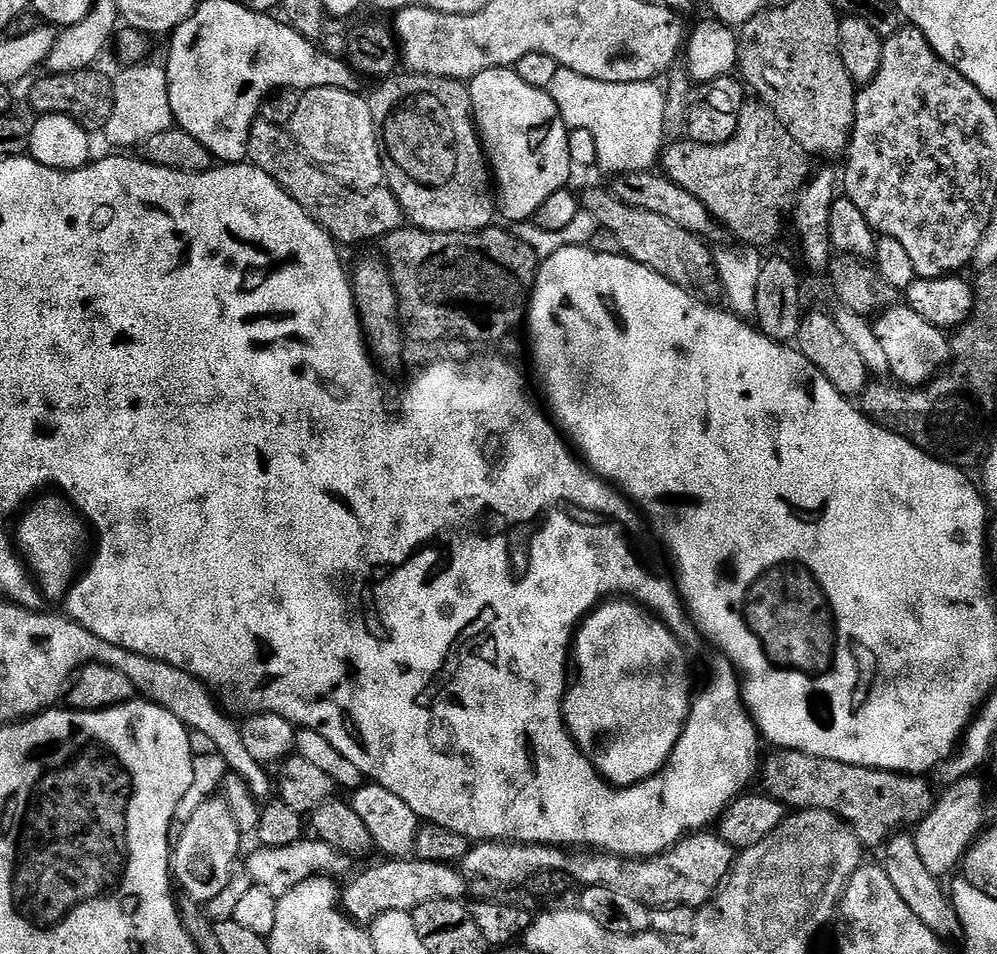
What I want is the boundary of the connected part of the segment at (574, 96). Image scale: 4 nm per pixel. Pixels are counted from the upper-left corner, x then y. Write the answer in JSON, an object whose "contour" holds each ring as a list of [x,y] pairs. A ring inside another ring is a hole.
{"contour":[[[561,68],[554,74],[554,82],[550,82],[547,91],[551,92],[564,123],[569,129],[586,130],[594,138],[594,146],[598,150],[596,159],[599,171],[609,172],[609,177],[629,176],[635,172],[650,172],[657,167],[662,153],[665,151],[664,127],[670,124],[668,118],[668,97],[665,89],[652,80],[638,82],[598,82],[594,78],[586,78],[574,74],[574,70]]]}

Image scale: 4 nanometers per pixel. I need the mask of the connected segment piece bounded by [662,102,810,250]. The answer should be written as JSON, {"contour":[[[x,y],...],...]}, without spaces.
{"contour":[[[763,102],[755,103],[745,103],[738,130],[725,144],[698,144],[684,138],[681,144],[671,145],[663,153],[662,172],[686,194],[698,198],[721,228],[744,243],[741,245],[764,250],[779,238],[784,216],[786,220],[786,213],[810,179],[810,156]]]}

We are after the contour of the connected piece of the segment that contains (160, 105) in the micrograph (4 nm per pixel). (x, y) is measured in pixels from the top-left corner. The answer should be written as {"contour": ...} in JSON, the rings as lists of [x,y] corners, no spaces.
{"contour":[[[139,64],[125,67],[122,72],[113,79],[114,88],[114,113],[112,113],[110,122],[102,130],[106,135],[107,142],[116,147],[116,150],[130,150],[132,146],[139,147],[145,141],[156,134],[164,133],[173,127],[174,118],[173,111],[170,110],[169,98],[169,82],[167,71],[160,65],[146,66],[147,64]]]}

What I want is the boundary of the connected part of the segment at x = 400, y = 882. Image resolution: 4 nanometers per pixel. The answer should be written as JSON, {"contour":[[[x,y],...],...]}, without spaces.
{"contour":[[[388,858],[385,864],[368,868],[342,892],[342,908],[353,921],[365,922],[371,916],[382,918],[388,912],[411,914],[418,906],[435,900],[464,900],[469,881],[450,864],[435,864],[415,858]]]}

